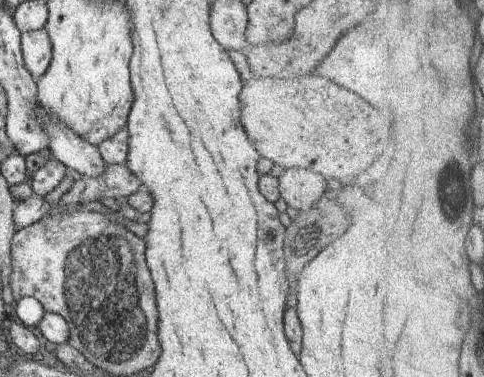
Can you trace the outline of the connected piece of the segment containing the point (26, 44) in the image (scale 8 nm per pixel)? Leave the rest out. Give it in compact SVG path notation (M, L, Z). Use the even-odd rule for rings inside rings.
M45 28L21 33L23 61L35 80L48 70L53 57L51 48L49 34Z

